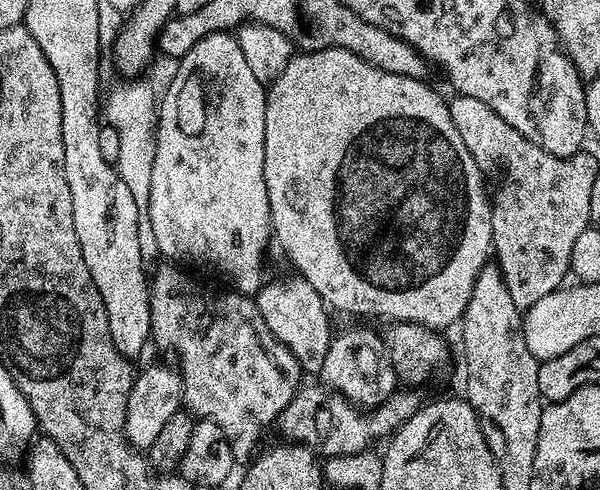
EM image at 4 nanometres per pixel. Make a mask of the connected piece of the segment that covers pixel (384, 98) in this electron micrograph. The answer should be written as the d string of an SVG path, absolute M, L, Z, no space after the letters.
M320 49L302 51L290 58L288 67L279 77L269 82L266 90L266 114L264 115L264 183L268 187L268 203L270 204L270 228L273 240L290 256L295 265L297 276L303 277L312 287L316 287L322 300L331 310L339 309L342 313L359 313L362 317L391 317L391 322L410 321L414 325L426 325L435 331L445 330L445 325L461 322L462 313L468 307L468 299L476 283L476 275L488 264L492 253L490 240L490 213L470 213L470 225L466 225L466 241L462 241L462 249L458 249L458 257L454 257L454 265L442 273L442 277L434 277L430 285L422 285L418 293L378 293L378 289L370 289L370 285L362 285L354 273L350 273L350 265L342 261L342 253L338 253L338 241L334 241L334 221L330 221L330 181L334 181L334 169L338 169L338 157L342 157L342 149L346 149L346 141L358 133L358 129L366 129L370 121L378 121L378 117L390 117L390 113L418 113L418 117L426 117L430 125L438 125L442 133L450 133L454 137L454 145L458 145L458 153L462 153L462 161L471 161L475 154L464 147L464 139L460 139L460 131L456 131L456 123L452 123L450 106L447 98L441 97L425 80L417 81L404 75L392 75L372 67L364 59L352 55L352 51L343 49Z

